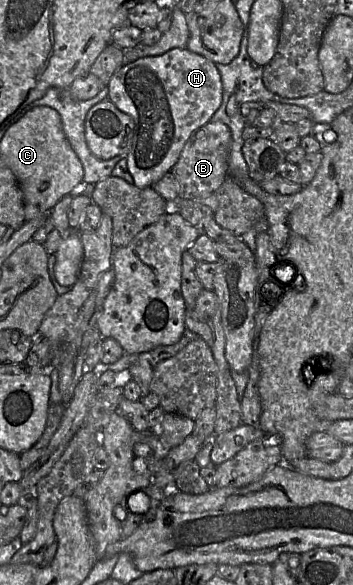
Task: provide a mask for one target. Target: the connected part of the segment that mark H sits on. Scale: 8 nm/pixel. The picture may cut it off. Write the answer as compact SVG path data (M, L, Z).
M173 48L158 56L137 59L122 65L108 83L108 99L135 123L132 145L126 154L129 172L138 188L151 187L177 163L191 135L210 122L222 103L222 81L214 62L186 48Z

